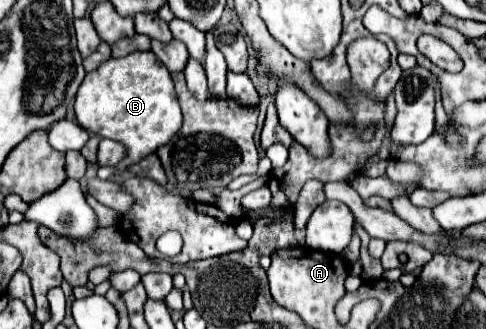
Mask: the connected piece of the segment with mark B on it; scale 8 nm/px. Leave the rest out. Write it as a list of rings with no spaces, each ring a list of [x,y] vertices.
[[[134,51],[122,59],[108,59],[98,69],[86,73],[74,101],[74,113],[78,125],[82,125],[88,133],[94,133],[98,137],[106,137],[112,141],[118,141],[126,147],[126,157],[122,161],[124,169],[134,165],[136,161],[156,153],[160,145],[166,145],[182,125],[182,113],[180,105],[174,93],[174,83],[170,77],[170,71],[156,61],[156,55],[152,51]]]

